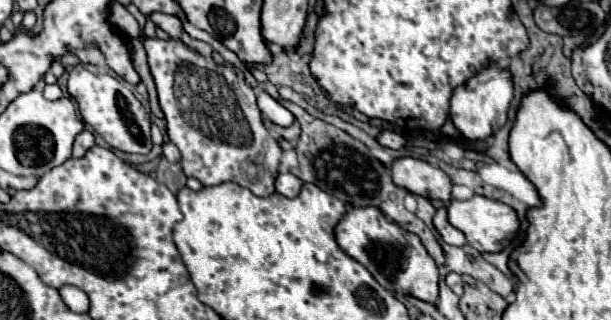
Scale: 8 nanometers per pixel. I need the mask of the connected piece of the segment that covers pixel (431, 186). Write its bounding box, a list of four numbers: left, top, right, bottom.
[391,157,451,203]

